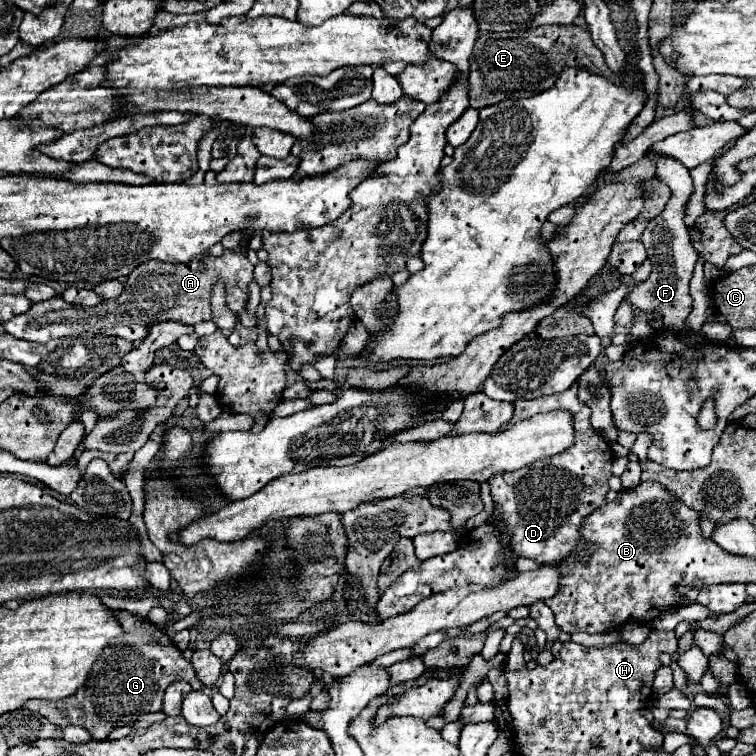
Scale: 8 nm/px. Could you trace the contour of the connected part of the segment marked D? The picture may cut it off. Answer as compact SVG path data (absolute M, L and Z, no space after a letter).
M573 383L567 391L537 397L531 401L515 401L515 413L513 419L503 425L499 431L509 429L513 423L529 419L537 413L549 413L549 411L569 411L573 415L573 429L575 429L575 443L555 455L539 459L523 469L499 473L489 479L493 501L499 505L499 513L503 517L503 523L507 531L511 531L513 537L513 553L517 557L533 559L541 565L557 563L565 555L569 555L579 541L579 527L581 521L593 513L597 507L605 505L605 495L609 493L609 477L611 477L611 463L613 463L613 451L611 445L601 439L601 435L591 427L589 423L589 407L579 403L577 399L579 383Z

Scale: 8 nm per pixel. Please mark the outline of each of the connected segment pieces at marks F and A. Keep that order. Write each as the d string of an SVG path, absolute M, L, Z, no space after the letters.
M657 157L657 175L667 183L673 191L665 211L651 219L647 229L643 231L643 245L647 249L649 261L653 265L651 275L647 281L635 285L635 289L629 295L629 301L635 309L641 309L649 315L655 315L663 319L663 325L673 331L687 331L685 319L691 313L691 295L689 295L689 281L693 275L693 267L697 261L697 251L693 249L689 241L687 227L683 223L683 211L685 203L693 193L693 179L681 163L675 163L675 159L659 159Z
M229 249L223 251L221 257L199 255L191 259L191 263L159 263L159 261L145 261L135 271L131 271L123 295L113 301L103 301L95 307L81 307L69 305L61 295L55 295L47 301L33 303L31 309L23 315L15 315L3 323L3 329L25 341L33 343L49 343L49 339L79 335L79 333L93 333L93 335L113 335L127 341L141 341L147 335L147 327L151 323L159 323L165 319L173 319L185 325L195 325L199 321L209 321L211 307L211 287L221 279L227 287L227 307L237 315L245 307L245 297L249 283L253 279L253 265L247 259L245 251Z

